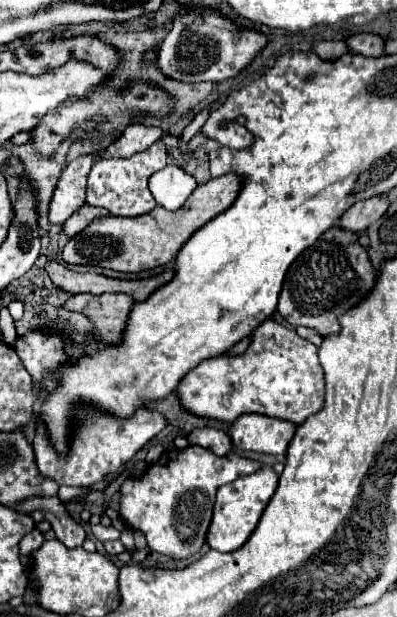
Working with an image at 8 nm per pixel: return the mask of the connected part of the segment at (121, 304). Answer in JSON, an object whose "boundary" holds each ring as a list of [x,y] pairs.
{"boundary":[[[75,294],[65,302],[65,308],[85,314],[97,328],[97,338],[107,344],[119,344],[127,328],[129,310],[135,300],[125,294]]]}

